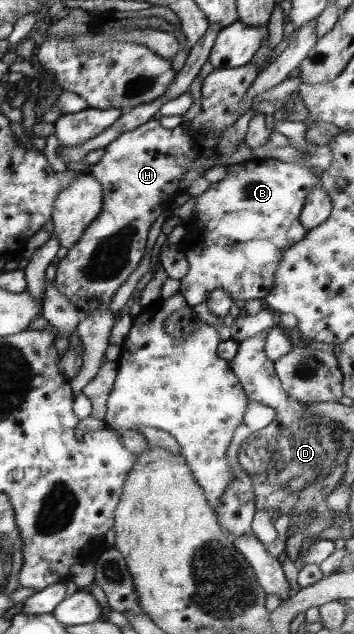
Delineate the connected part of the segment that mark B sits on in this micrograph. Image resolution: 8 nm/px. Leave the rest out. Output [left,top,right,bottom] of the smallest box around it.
[178,142,332,307]

